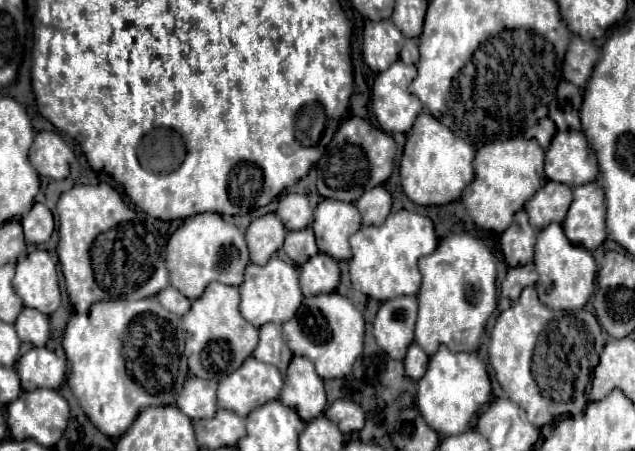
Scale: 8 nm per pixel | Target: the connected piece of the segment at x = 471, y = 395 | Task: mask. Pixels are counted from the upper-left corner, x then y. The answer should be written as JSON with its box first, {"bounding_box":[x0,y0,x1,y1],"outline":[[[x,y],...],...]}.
{"bounding_box":[417,345,491,435],"outline":[[[447,345],[431,357],[427,373],[419,379],[417,391],[417,409],[429,427],[435,427],[439,435],[459,435],[467,429],[473,415],[491,399],[491,379],[485,363],[479,363],[477,353],[451,351]]]}

